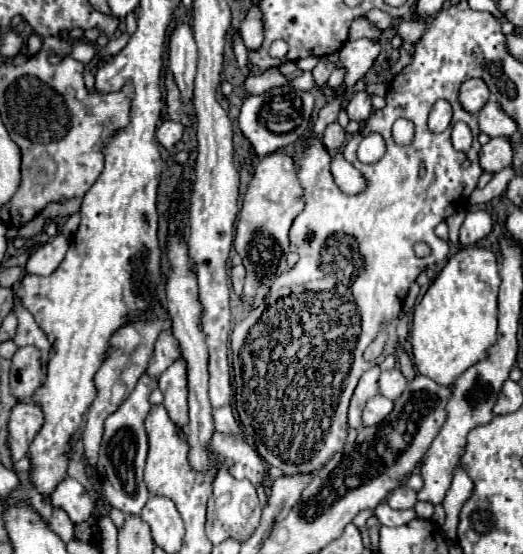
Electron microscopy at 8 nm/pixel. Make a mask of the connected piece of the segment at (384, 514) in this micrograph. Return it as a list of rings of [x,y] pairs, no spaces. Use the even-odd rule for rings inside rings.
[[[387,502],[377,504],[373,514],[379,520],[379,524],[383,524],[383,526],[401,526],[401,524],[411,522],[415,518],[413,510],[393,510]]]

